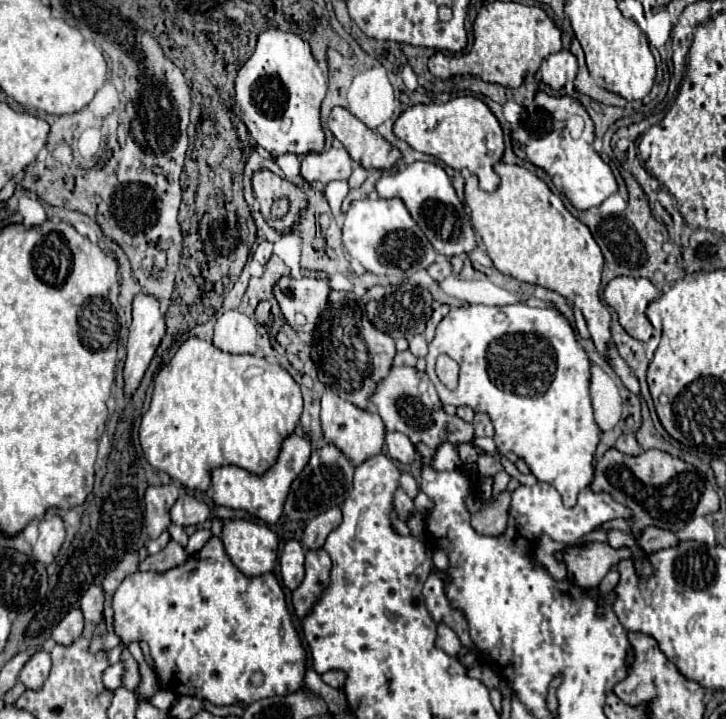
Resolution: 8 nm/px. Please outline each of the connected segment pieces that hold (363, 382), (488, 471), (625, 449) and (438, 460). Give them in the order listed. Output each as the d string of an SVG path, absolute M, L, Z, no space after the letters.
M331 291L327 297L327 309L321 313L321 319L313 331L313 343L311 343L311 359L317 367L319 381L329 385L333 391L337 389L339 397L343 397L345 401L351 401L353 405L365 409L371 393L375 391L375 385L391 369L393 357L395 357L393 337L387 337L387 333L379 333L379 329L375 329L371 321L367 321L367 313L363 313L363 301L349 291Z
M481 455L479 459L477 459L477 469L479 469L479 473L483 473L483 475L495 475L497 471L503 471L503 465L499 463L499 459L495 457L495 455Z
M625 433L625 435L621 435L619 439L617 439L617 445L615 445L621 453L625 453L625 455L639 455L639 453L643 453L643 449L639 447L639 443L637 443L637 439L635 439L635 435L631 435L631 433Z
M443 443L443 445L437 449L437 453L433 455L431 465L433 465L433 469L437 469L437 471L455 471L455 469L459 469L461 461L459 461L457 451L451 447L451 443Z

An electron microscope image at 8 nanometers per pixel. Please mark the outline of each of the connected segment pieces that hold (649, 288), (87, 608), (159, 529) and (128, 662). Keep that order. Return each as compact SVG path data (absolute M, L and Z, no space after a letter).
M615 277L605 287L603 299L617 311L621 327L631 337L649 341L653 325L645 317L645 309L653 299L657 299L657 295L657 287L645 277Z
M93 585L83 593L81 611L83 611L87 623L97 625L103 619L103 603L105 603L105 593L101 587Z
M161 485L161 487L149 487L145 493L145 523L149 529L149 537L157 539L163 531L169 529L169 509L173 507L177 499L177 487L175 485Z
M123 649L123 655L121 655L121 661L125 663L125 687L129 691L135 691L141 683L141 673L139 673L139 663L133 659L133 655L129 653L129 649Z

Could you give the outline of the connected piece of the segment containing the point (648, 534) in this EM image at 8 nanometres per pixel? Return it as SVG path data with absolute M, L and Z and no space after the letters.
M647 527L637 543L645 553L657 553L659 549L667 549L671 545L679 545L679 537L671 531L663 531L657 527Z

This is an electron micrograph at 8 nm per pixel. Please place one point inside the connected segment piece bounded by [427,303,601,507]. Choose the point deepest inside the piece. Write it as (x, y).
(522, 365)

